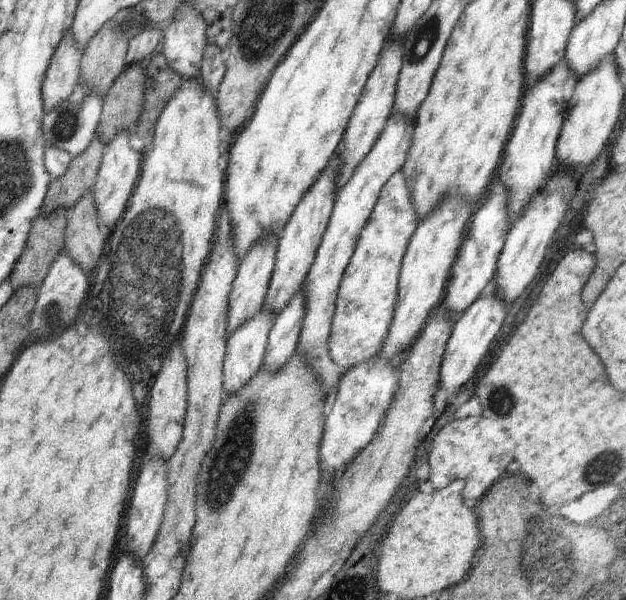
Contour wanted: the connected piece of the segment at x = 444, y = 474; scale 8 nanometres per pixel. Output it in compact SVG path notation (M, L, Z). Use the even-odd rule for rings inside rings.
M481 418L453 419L441 426L439 434L433 438L428 452L428 463L431 468L429 480L433 488L449 486L457 479L465 481L464 499L480 500L487 494L489 486L503 474L507 464L515 458L515 440L505 432Z

